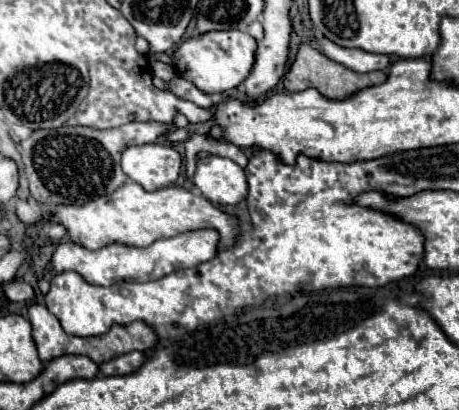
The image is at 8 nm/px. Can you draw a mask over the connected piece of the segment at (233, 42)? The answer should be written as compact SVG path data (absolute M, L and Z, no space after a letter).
M238 29L204 33L198 39L184 41L174 53L178 75L210 95L238 87L248 77L254 65L254 57L256 57L256 39Z

